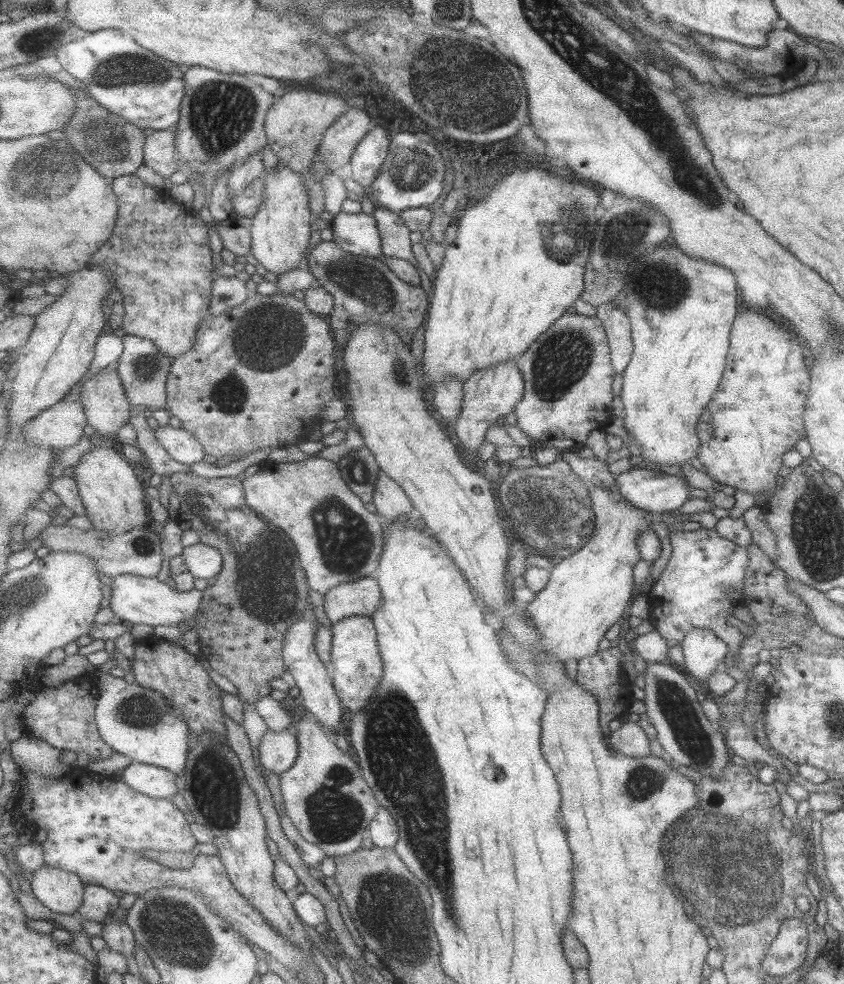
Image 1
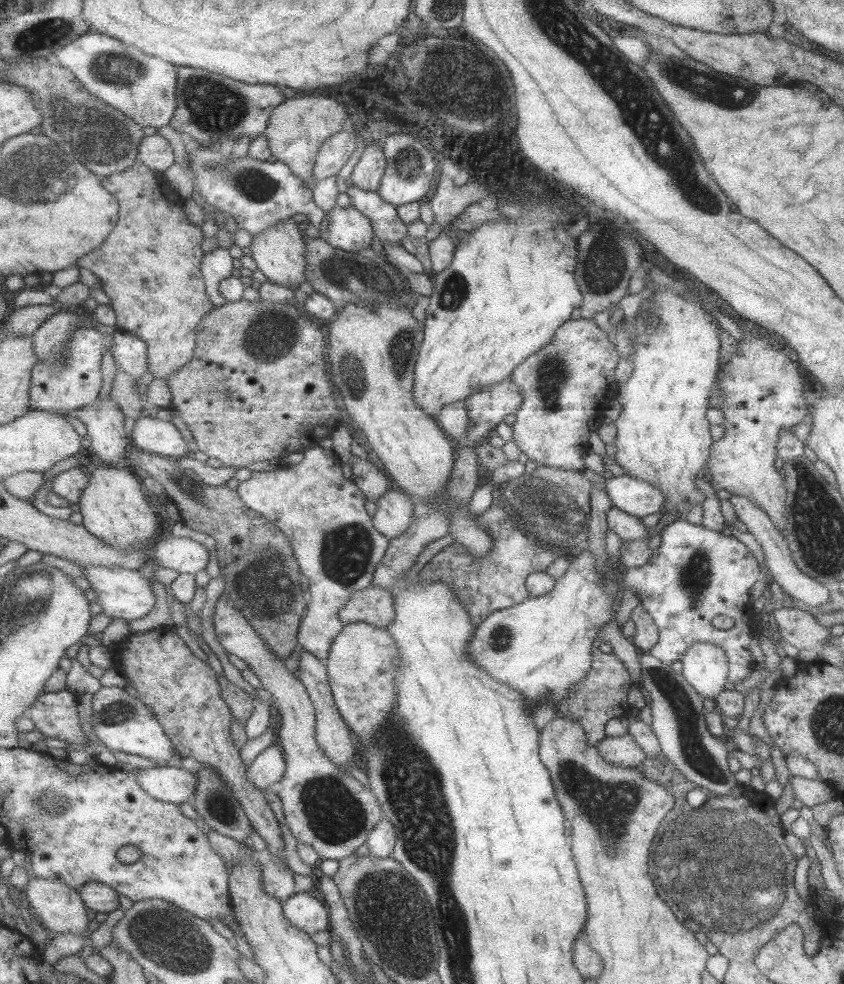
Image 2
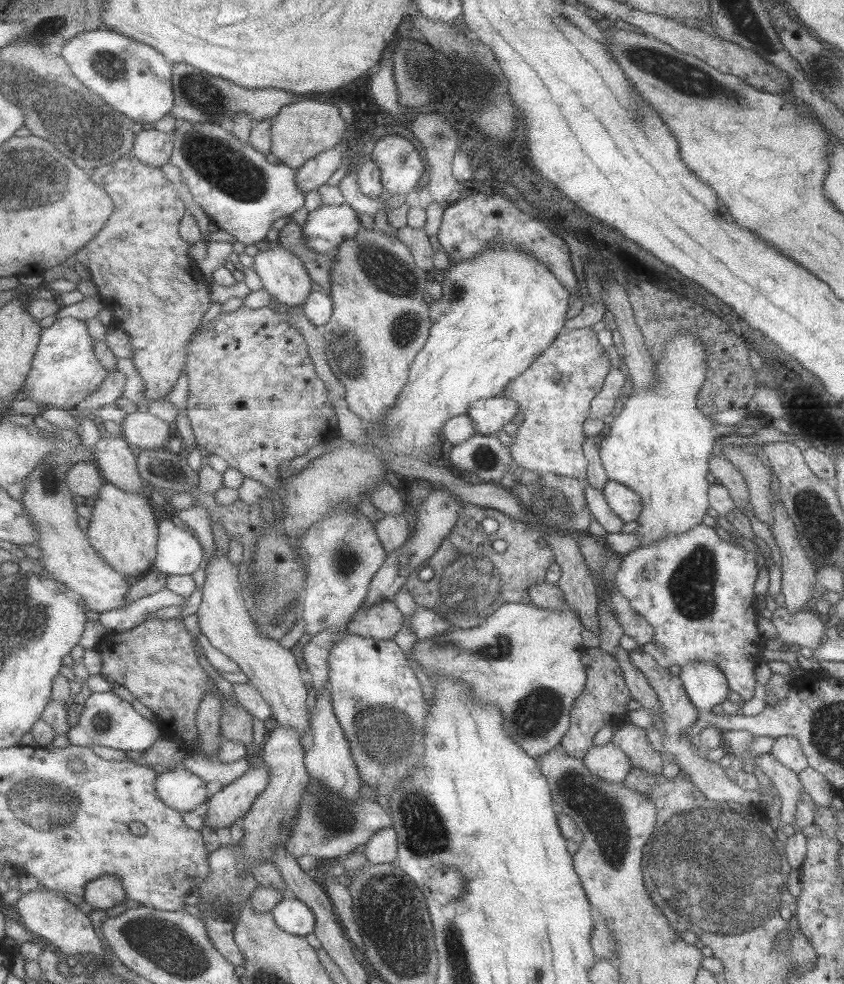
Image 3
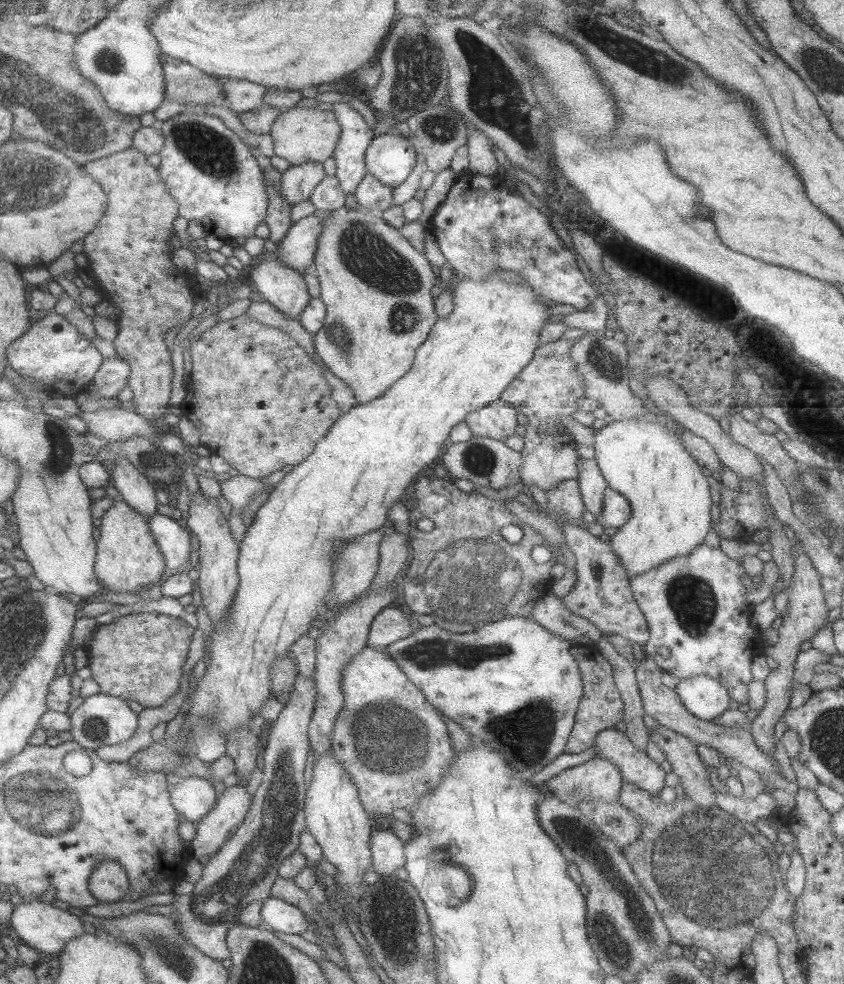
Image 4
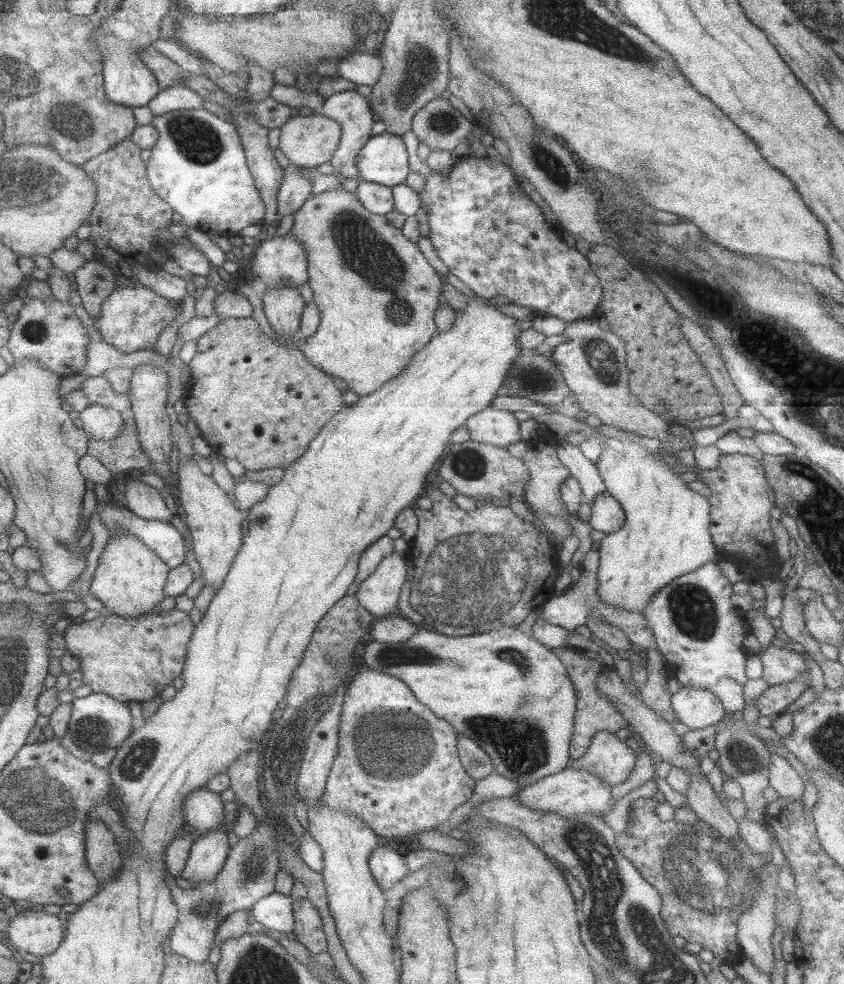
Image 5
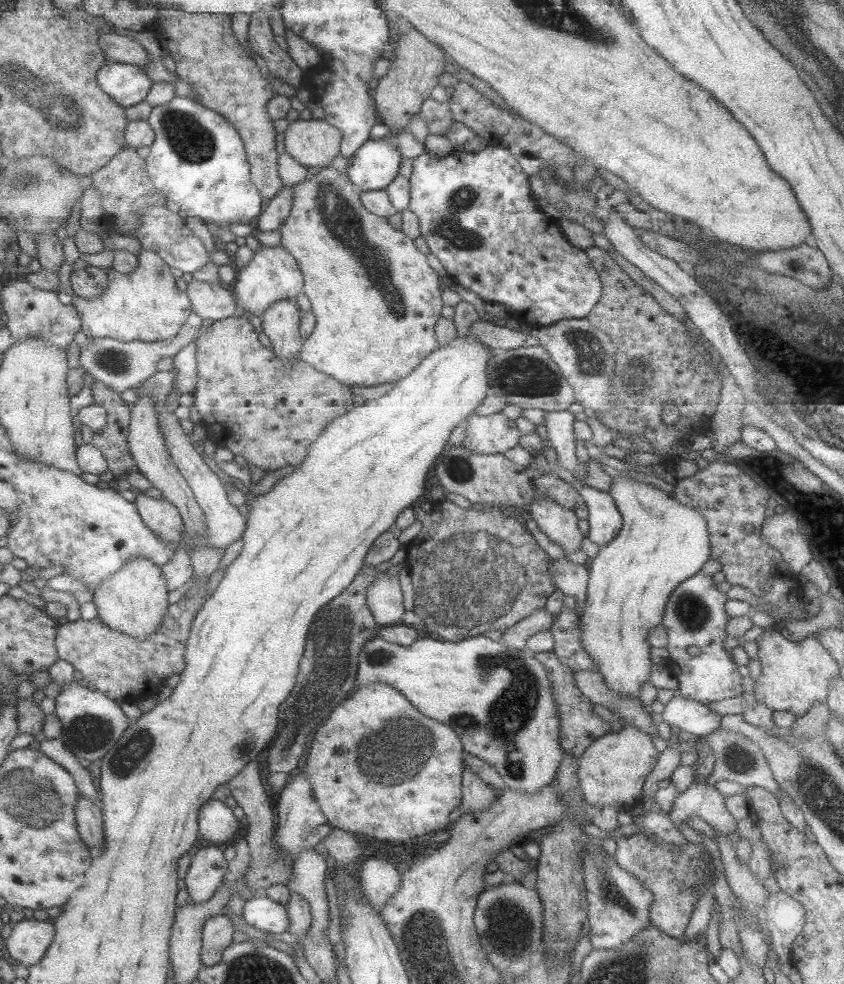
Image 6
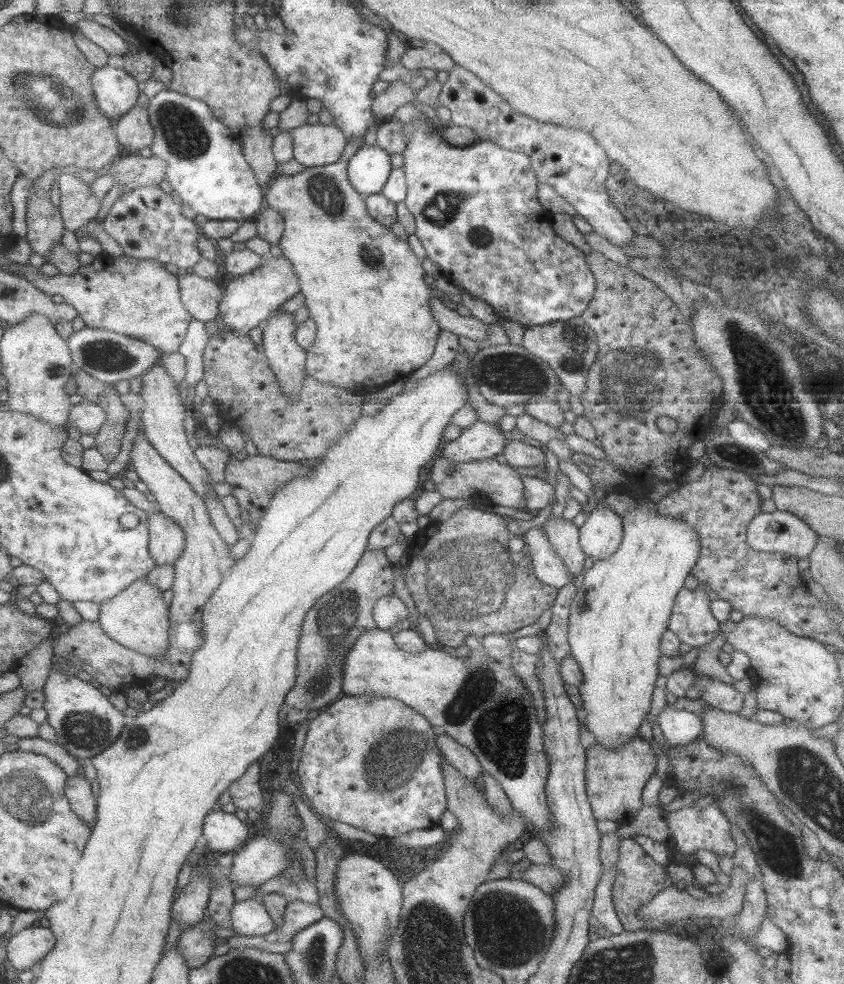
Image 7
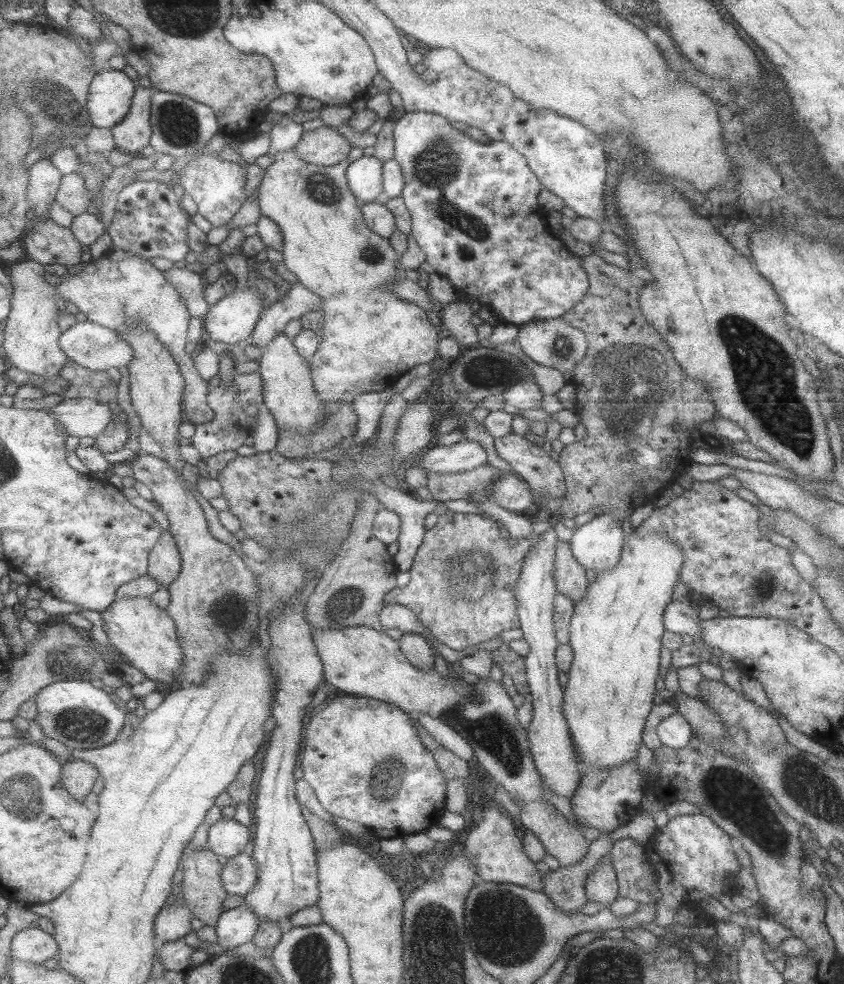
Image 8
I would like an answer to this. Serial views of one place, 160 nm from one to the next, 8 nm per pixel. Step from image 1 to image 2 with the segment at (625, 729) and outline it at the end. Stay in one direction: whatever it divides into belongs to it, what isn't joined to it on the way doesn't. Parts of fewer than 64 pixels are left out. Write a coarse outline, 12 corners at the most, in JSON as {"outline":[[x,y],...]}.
{"outline":[[627,733],[601,738],[594,747],[605,762],[623,768],[646,757]]}

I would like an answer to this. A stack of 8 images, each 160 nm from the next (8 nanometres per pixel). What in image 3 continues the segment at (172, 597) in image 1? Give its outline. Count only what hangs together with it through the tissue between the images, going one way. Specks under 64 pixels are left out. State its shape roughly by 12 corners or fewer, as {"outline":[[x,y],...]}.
{"outline":[[54,444],[21,500],[51,581],[89,610],[129,605],[132,578],[105,563],[79,526],[68,485],[95,447]]}

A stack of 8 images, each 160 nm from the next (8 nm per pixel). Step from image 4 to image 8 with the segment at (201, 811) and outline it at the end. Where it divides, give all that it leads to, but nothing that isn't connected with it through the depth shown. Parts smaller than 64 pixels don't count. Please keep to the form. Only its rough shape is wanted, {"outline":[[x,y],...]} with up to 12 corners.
{"outline":[[234,818],[209,828],[207,847],[227,859],[251,846],[251,828]]}

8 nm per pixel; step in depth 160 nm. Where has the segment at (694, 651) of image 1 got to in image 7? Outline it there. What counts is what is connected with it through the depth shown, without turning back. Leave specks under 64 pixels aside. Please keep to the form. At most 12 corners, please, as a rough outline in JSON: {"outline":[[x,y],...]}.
{"outline":[[665,708],[656,721],[671,747],[700,736],[697,713]]}

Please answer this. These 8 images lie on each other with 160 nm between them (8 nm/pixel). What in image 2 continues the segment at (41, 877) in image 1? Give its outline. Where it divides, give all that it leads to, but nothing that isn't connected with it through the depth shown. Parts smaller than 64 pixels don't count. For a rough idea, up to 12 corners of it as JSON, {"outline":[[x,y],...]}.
{"outline":[[35,877],[29,906],[49,930],[90,934],[79,889]]}

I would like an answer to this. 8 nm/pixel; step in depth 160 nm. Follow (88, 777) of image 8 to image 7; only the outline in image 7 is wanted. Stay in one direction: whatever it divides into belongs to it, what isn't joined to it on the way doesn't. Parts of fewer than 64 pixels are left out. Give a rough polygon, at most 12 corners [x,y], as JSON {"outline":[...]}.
{"outline":[[83,773],[69,776],[66,794],[87,824],[99,820],[98,799]]}

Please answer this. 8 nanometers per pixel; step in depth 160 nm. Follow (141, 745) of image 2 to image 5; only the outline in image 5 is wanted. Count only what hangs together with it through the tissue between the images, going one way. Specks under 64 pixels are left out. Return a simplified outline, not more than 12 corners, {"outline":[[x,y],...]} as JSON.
{"outline":[[92,692],[72,701],[67,729],[92,755],[131,736],[127,703]]}

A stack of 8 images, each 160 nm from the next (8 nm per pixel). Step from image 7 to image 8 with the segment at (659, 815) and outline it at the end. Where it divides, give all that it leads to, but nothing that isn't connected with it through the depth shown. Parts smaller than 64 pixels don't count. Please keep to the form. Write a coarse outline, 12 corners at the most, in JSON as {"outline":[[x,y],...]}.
{"outline":[[615,840],[589,842],[573,866],[543,875],[544,893],[562,912],[578,912],[587,898],[586,872]]}

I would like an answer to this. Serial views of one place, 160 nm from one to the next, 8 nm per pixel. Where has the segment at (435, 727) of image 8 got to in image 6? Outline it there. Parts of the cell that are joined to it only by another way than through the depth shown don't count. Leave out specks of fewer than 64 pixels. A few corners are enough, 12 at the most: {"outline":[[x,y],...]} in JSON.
{"outline":[[465,762],[463,805],[450,814],[457,820],[497,802],[499,792]]}

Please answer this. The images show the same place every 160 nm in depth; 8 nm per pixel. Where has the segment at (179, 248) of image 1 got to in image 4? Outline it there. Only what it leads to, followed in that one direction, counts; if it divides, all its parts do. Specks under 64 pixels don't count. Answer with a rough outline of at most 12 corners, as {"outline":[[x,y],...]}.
{"outline":[[133,146],[84,167],[108,195],[83,250],[122,310],[134,410],[169,412],[165,334],[205,290],[169,245],[179,203]]}

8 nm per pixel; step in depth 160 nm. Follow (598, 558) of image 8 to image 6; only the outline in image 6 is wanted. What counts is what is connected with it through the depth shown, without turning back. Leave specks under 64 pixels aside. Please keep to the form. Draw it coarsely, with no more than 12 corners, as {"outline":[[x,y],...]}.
{"outline":[[582,484],[586,538],[603,547],[617,537],[622,516],[608,492]]}

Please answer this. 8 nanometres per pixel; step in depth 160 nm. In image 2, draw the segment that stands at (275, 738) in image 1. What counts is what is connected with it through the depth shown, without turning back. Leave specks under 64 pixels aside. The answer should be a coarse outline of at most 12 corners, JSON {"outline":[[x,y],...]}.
{"outline":[[280,743],[264,750],[247,773],[257,788],[276,788],[287,759]]}

